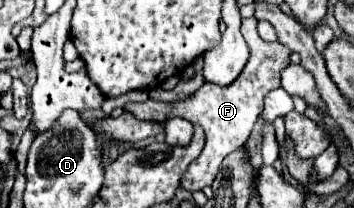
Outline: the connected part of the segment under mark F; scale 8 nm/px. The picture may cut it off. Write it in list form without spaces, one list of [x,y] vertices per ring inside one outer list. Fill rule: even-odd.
[[[256,18],[242,20],[242,34],[250,49],[250,60],[244,66],[244,70],[240,72],[240,76],[236,78],[236,82],[232,82],[230,86],[222,88],[222,86],[206,82],[200,90],[196,90],[194,94],[190,94],[188,98],[184,98],[180,102],[170,104],[170,102],[160,102],[160,100],[148,98],[146,102],[128,102],[124,106],[126,112],[130,112],[134,118],[140,118],[140,120],[164,122],[168,116],[180,116],[180,118],[186,118],[204,128],[206,146],[204,146],[202,154],[188,166],[186,174],[182,176],[182,188],[186,188],[188,192],[198,192],[206,186],[212,186],[222,160],[232,150],[238,150],[246,144],[256,118],[264,110],[266,94],[272,92],[274,88],[280,88],[280,70],[290,64],[290,60],[288,60],[290,50],[286,46],[282,46],[280,42],[274,42],[274,44],[264,42],[260,38],[256,26],[258,26]]]

